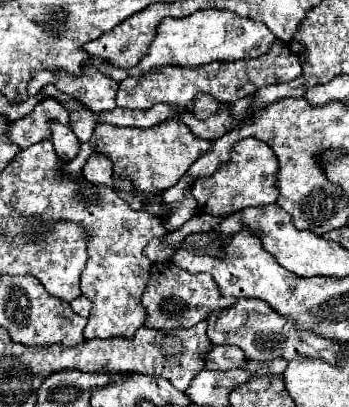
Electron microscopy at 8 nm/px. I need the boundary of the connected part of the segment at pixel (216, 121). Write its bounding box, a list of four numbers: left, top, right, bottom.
[178,104,236,140]

